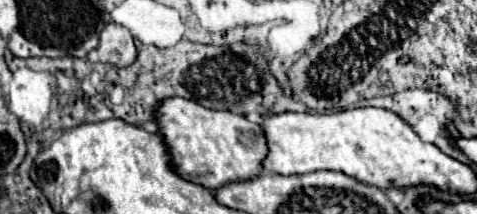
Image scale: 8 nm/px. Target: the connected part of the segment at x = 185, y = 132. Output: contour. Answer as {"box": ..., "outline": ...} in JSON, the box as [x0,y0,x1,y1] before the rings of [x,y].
{"box":[154,98,266,190],"outline":[[[166,98],[154,110],[156,126],[172,156],[172,168],[188,182],[216,190],[234,180],[250,180],[258,174],[266,156],[266,140],[258,124],[228,110],[208,110],[184,98]]]}

